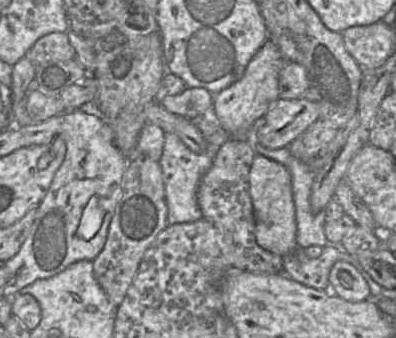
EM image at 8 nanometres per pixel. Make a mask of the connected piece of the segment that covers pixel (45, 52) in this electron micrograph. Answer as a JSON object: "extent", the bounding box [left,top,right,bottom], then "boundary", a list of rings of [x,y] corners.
{"extent":[25,32,75,66],"boundary":[[[53,32],[39,38],[25,56],[35,66],[49,61],[67,61],[75,58],[66,32]]]}

